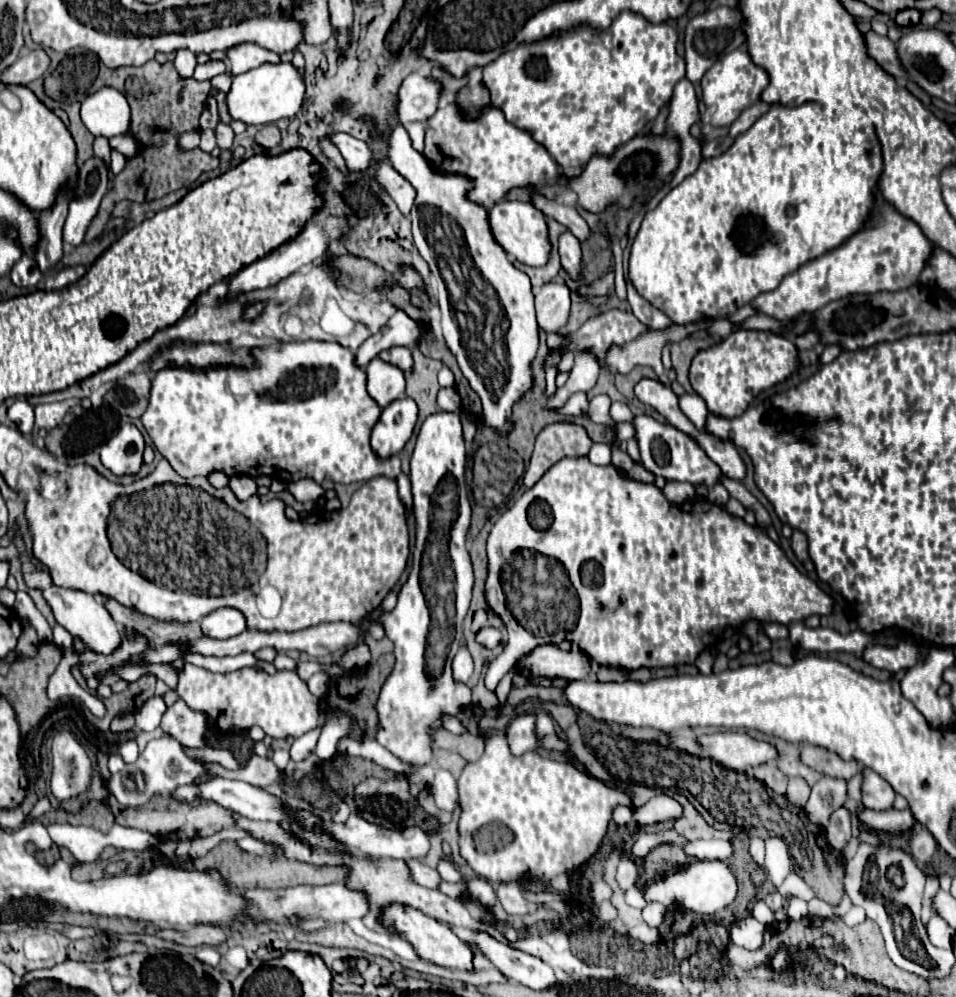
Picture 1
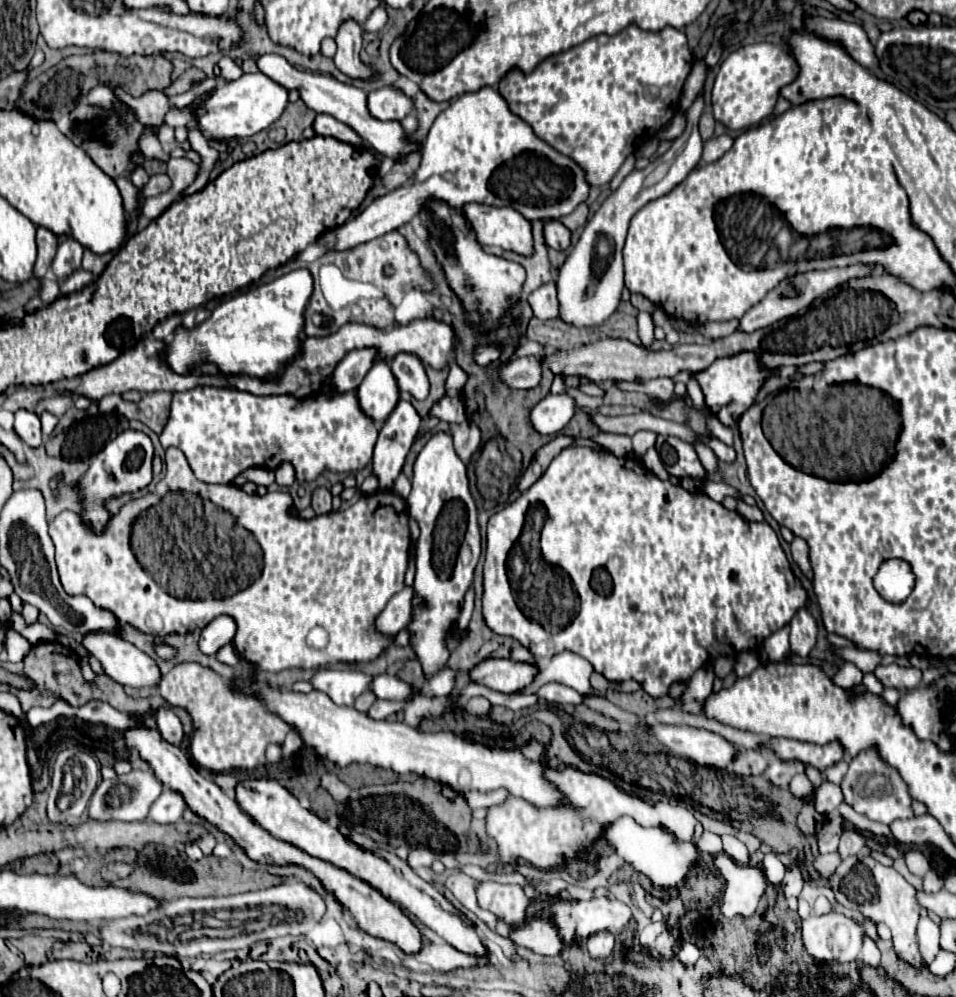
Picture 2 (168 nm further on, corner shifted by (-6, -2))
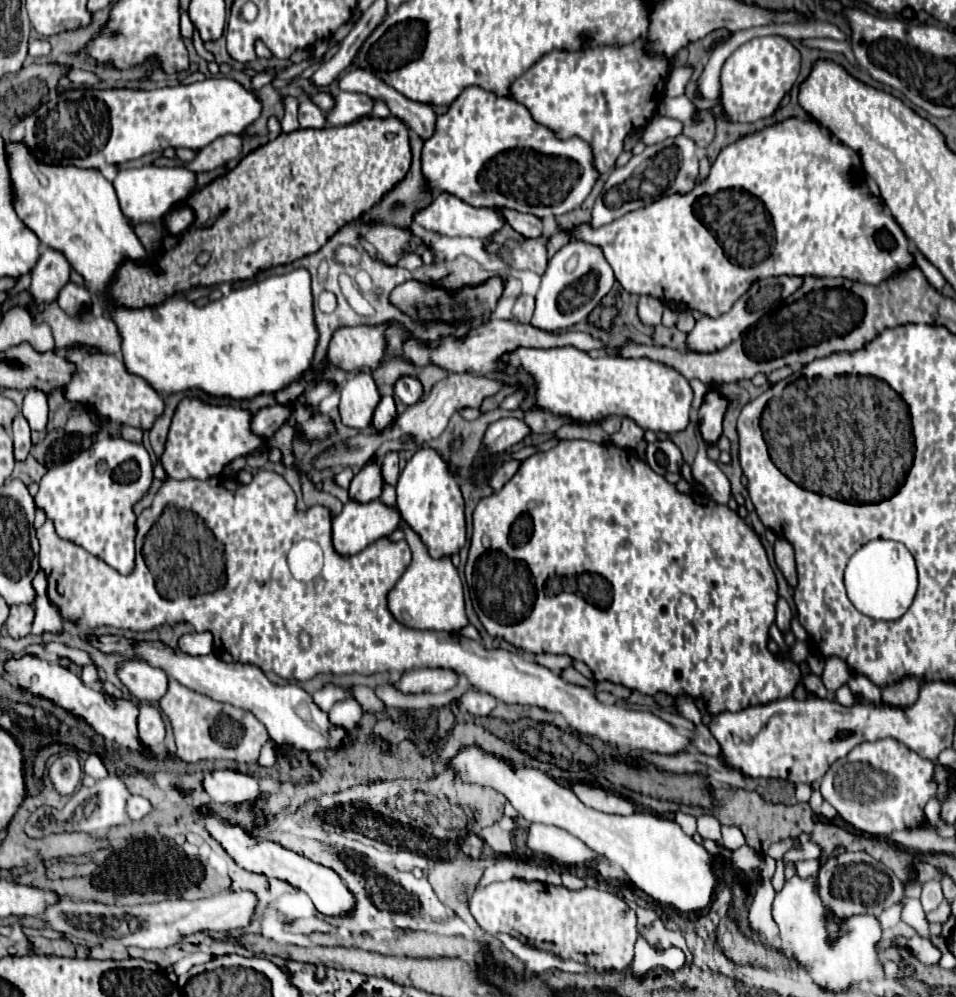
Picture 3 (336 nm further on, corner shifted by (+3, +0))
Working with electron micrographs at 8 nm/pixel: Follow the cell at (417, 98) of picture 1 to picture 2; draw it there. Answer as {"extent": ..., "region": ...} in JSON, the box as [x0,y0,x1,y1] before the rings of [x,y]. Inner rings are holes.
{"extent":[367,86,413,120],"region":[[[383,86],[367,94],[367,108],[377,120],[403,120],[413,110],[413,100],[397,86]]]}

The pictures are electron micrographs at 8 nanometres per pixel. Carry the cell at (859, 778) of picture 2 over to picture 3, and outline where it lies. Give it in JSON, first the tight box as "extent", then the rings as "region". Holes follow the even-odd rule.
{"extent":[820,738,934,836],"region":[[[894,738],[862,742],[842,760],[836,760],[824,774],[820,792],[838,814],[854,828],[888,836],[892,830],[918,828],[926,822],[924,804],[934,798],[934,762],[920,758],[914,750]]]}

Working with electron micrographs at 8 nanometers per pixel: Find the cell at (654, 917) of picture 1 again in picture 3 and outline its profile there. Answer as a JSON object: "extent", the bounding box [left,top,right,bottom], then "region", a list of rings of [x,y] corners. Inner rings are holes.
{"extent":[631,937,666,978],"region":[[[638,937],[635,943],[635,956],[631,966],[632,974],[636,978],[642,978],[646,976],[650,968],[662,967],[666,964],[666,954],[664,951],[656,953],[653,949],[649,948],[649,945],[642,937]]]}

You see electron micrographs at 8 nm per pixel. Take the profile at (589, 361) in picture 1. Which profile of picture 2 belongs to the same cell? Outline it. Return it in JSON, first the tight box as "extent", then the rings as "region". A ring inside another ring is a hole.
{"extent":[529,394,575,434],"region":[[[549,394],[533,406],[529,422],[539,434],[557,434],[575,414],[575,402],[567,394]]]}

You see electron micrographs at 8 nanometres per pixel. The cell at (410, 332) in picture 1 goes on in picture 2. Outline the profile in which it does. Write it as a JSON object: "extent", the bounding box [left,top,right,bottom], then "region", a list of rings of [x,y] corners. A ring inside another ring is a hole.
{"extent":[327,348,377,394],"region":[[[375,348],[351,350],[351,354],[347,354],[347,358],[343,358],[343,362],[337,364],[335,372],[331,374],[331,382],[327,382],[327,390],[331,390],[331,386],[335,386],[339,394],[347,390],[357,390],[357,386],[361,384],[361,380],[365,378],[375,360],[377,360]]]}

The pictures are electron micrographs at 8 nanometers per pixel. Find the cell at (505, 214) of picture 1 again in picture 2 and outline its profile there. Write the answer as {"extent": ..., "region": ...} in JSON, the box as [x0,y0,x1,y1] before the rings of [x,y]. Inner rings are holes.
{"extent":[463,202,533,256],"region":[[[471,202],[463,206],[463,216],[467,218],[471,230],[475,230],[477,242],[483,248],[497,246],[523,256],[533,252],[531,224],[517,210]]]}

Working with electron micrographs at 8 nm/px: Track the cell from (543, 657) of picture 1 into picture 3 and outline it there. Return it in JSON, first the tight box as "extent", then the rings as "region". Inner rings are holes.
{"extent":[396,668,460,694],"region":[[[422,668],[422,670],[410,670],[404,672],[402,678],[396,684],[402,692],[430,692],[438,694],[444,690],[450,690],[458,684],[460,676],[454,670],[446,668]]]}

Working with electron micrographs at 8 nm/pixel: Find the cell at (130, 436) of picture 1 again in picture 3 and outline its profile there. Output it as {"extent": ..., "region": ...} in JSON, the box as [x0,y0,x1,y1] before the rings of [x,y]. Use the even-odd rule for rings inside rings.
{"extent":[36,434,152,574],"region":[[[102,434],[76,458],[50,468],[40,480],[36,506],[54,522],[60,538],[70,540],[122,574],[134,566],[132,506],[146,494],[152,482],[152,462],[142,444],[120,436]]]}

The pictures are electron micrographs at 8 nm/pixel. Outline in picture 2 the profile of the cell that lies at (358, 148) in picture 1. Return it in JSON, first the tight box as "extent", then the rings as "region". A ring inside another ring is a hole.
{"extent":[313,114,363,148],"region":[[[317,114],[315,122],[313,122],[313,130],[319,136],[333,136],[333,138],[349,142],[349,144],[353,144],[357,148],[363,146],[363,140],[359,138],[359,134],[353,128],[339,122],[337,118],[331,118],[329,114]]]}

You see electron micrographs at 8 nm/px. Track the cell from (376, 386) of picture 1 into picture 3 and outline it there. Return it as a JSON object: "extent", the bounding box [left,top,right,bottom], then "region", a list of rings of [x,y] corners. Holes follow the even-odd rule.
{"extent":[340,372,380,428],"region":[[[370,372],[350,376],[340,390],[340,416],[346,426],[366,428],[380,402],[380,392]]]}

